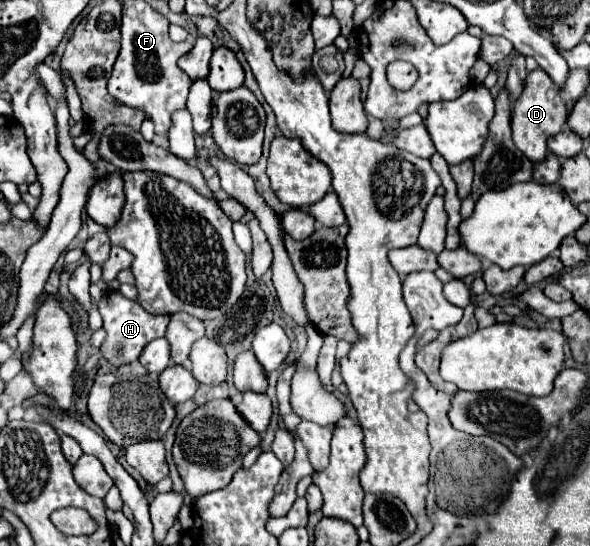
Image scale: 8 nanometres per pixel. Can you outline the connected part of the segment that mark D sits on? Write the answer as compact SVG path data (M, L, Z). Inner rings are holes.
M535 69L527 75L523 93L513 105L511 111L511 131L513 131L513 141L521 153L525 153L533 163L543 161L547 155L547 139L551 135L557 135L565 121L567 121L567 109L565 103L559 95L559 87L551 81L551 77L543 69Z

